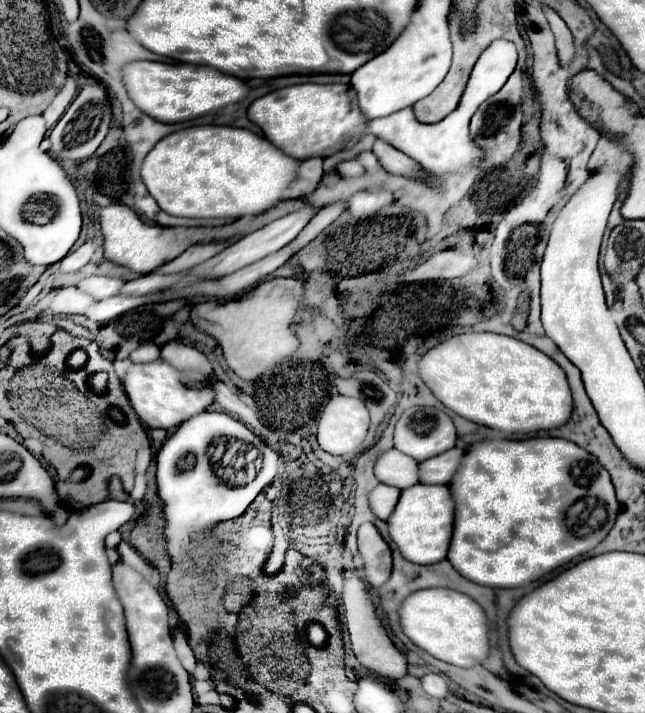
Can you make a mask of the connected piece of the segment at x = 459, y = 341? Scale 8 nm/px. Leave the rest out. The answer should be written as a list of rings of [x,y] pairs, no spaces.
[[[469,332],[453,336],[435,348],[431,348],[419,362],[419,374],[431,392],[455,414],[489,426],[501,432],[535,436],[541,430],[553,430],[569,422],[573,412],[573,396],[567,376],[555,360],[551,360],[541,350],[525,344],[517,338],[491,334],[491,332]]]

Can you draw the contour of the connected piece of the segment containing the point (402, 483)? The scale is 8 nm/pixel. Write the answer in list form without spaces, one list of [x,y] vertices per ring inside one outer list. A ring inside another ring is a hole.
[[[391,448],[385,454],[381,454],[375,462],[375,476],[383,484],[405,490],[419,482],[419,462]]]

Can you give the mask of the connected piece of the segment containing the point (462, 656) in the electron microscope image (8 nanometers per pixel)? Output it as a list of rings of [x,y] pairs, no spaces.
[[[449,588],[417,590],[405,598],[399,616],[405,636],[443,662],[461,668],[473,668],[477,664],[483,664],[483,660],[489,656],[491,644],[487,616],[483,608],[463,592]]]

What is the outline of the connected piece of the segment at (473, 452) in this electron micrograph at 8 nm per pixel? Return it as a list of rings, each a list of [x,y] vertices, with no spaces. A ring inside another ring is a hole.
[[[563,438],[477,442],[463,456],[461,468],[449,482],[449,488],[455,500],[455,528],[447,560],[463,578],[489,588],[517,588],[551,574],[573,558],[593,550],[607,536],[615,516],[619,514],[619,502],[609,472],[593,458],[593,454]],[[587,496],[607,504],[607,520],[601,530],[577,538],[565,530],[565,512],[577,500]]]

